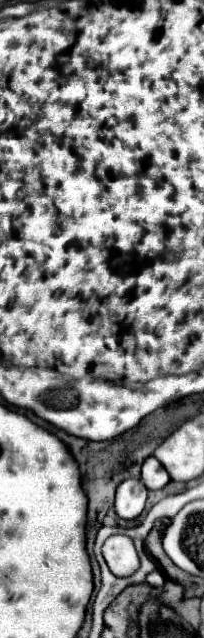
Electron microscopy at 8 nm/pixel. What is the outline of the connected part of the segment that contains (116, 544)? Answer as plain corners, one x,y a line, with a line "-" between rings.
111,535
103,543
103,557
117,577
129,577
139,569
139,557
133,547
131,537
127,535

